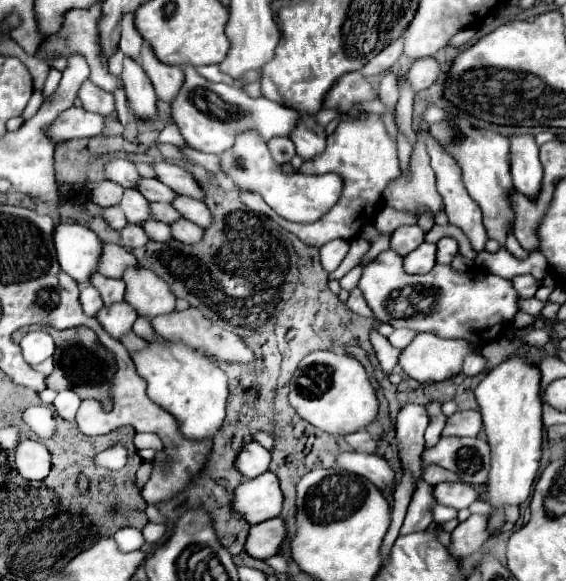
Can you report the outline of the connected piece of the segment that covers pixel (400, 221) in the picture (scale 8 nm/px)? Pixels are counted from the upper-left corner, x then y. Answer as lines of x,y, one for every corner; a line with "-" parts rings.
383,205
375,217
375,227
379,233
393,233
397,227
403,225
417,225
417,215
409,211
399,211
389,205

